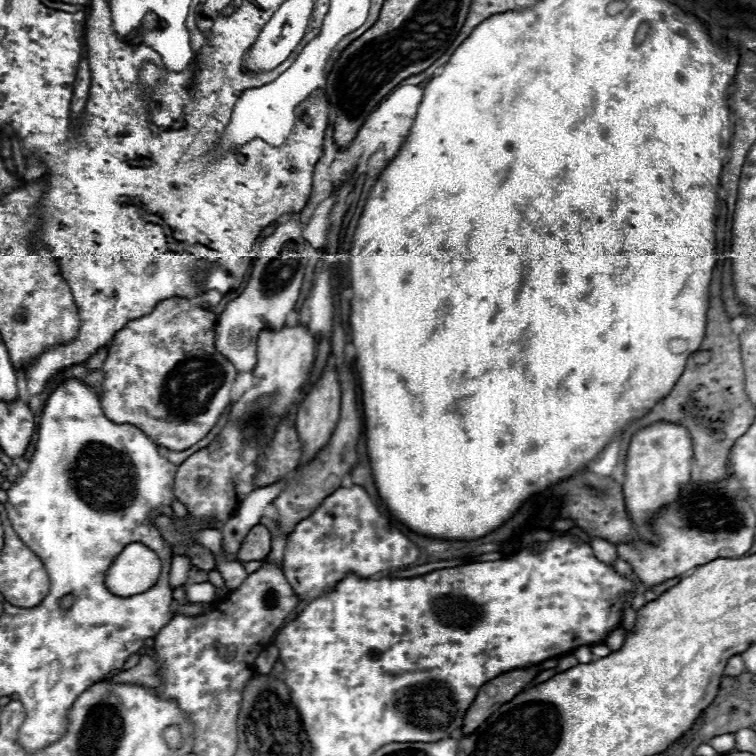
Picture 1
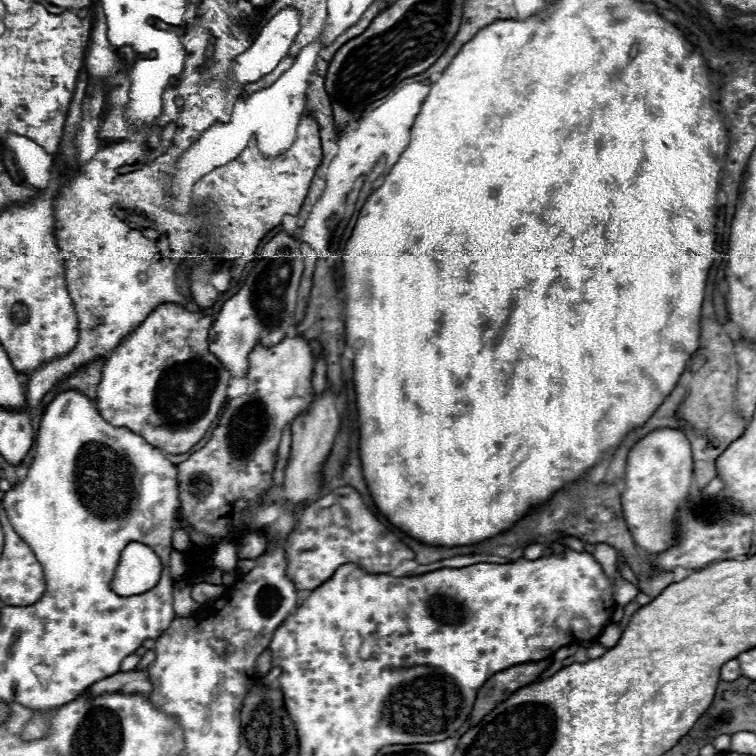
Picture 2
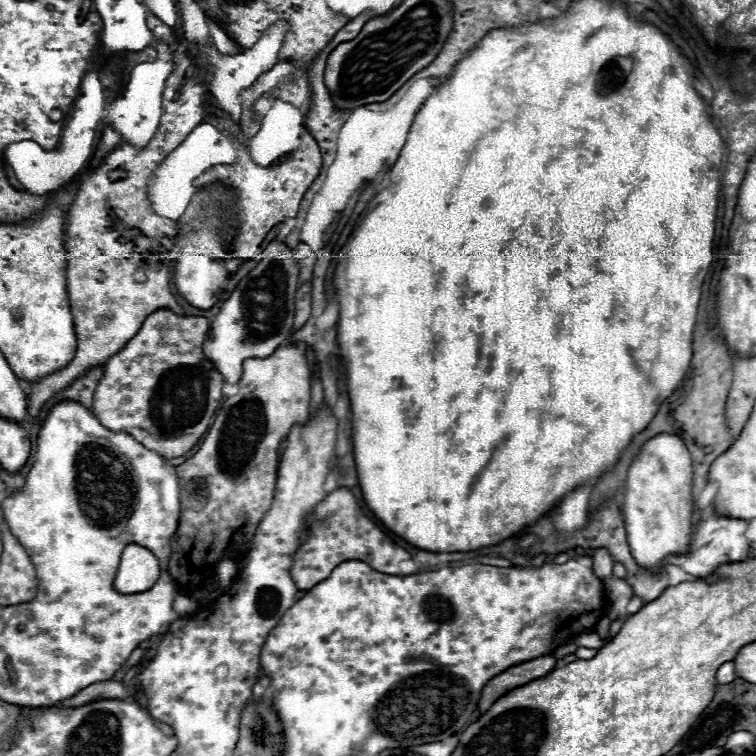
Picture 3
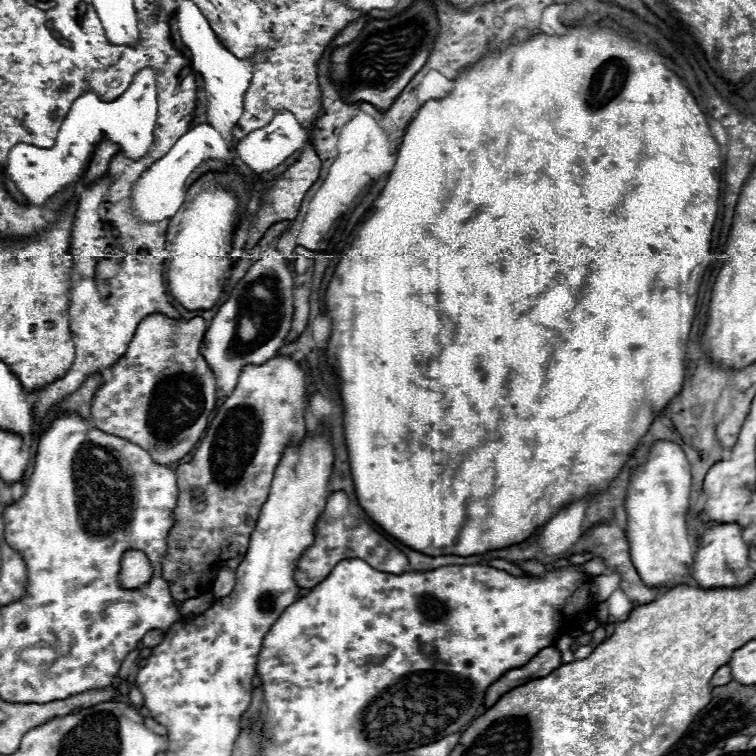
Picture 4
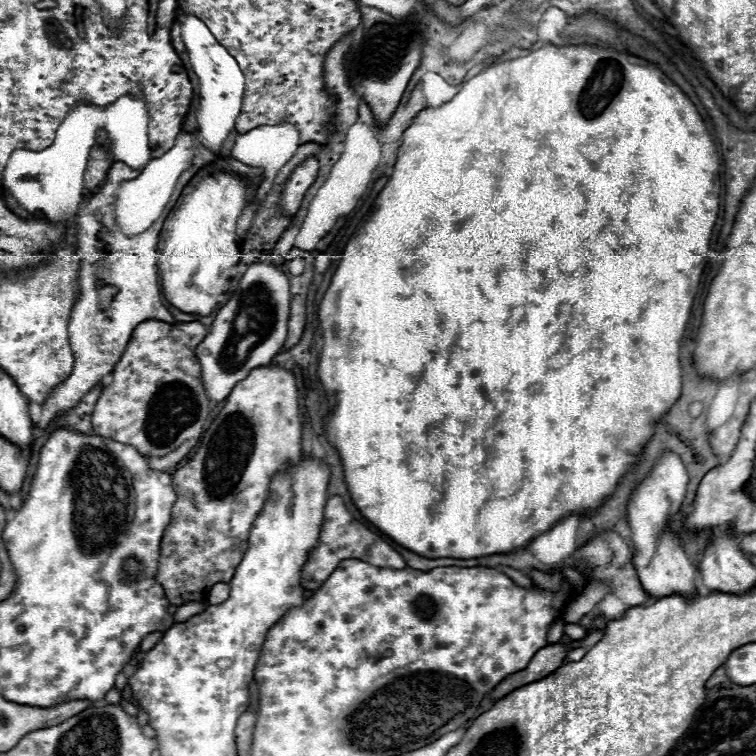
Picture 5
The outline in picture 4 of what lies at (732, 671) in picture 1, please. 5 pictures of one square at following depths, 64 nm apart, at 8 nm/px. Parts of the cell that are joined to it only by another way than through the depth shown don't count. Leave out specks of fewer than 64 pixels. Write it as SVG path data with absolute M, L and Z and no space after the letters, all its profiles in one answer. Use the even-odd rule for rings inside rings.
M726 664L726 666L720 666L720 668L716 670L716 674L712 676L710 684L712 684L712 686L720 686L720 684L728 684L730 680L732 680L732 676L730 676L730 668L728 668L728 664Z

